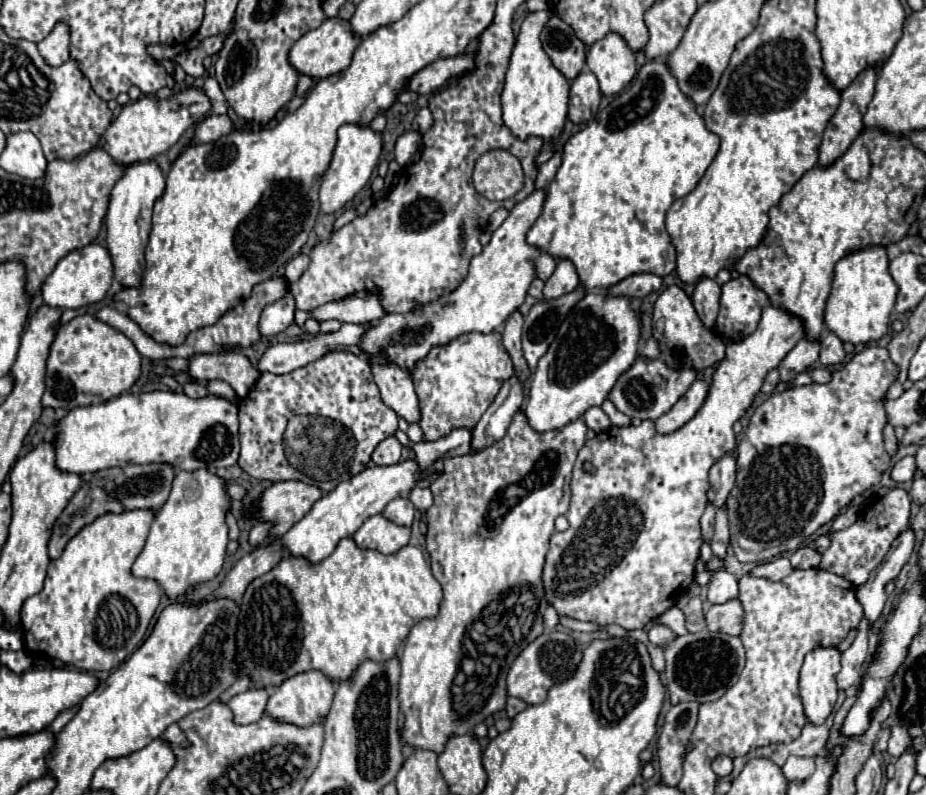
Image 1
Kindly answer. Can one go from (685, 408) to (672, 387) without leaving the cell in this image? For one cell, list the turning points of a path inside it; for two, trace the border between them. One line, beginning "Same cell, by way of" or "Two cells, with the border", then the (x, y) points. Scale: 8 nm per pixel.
Two cells, with the border (655, 421), (671, 410), (675, 402), (678, 402), (679, 398), (686, 394), (689, 386), (697, 379)

